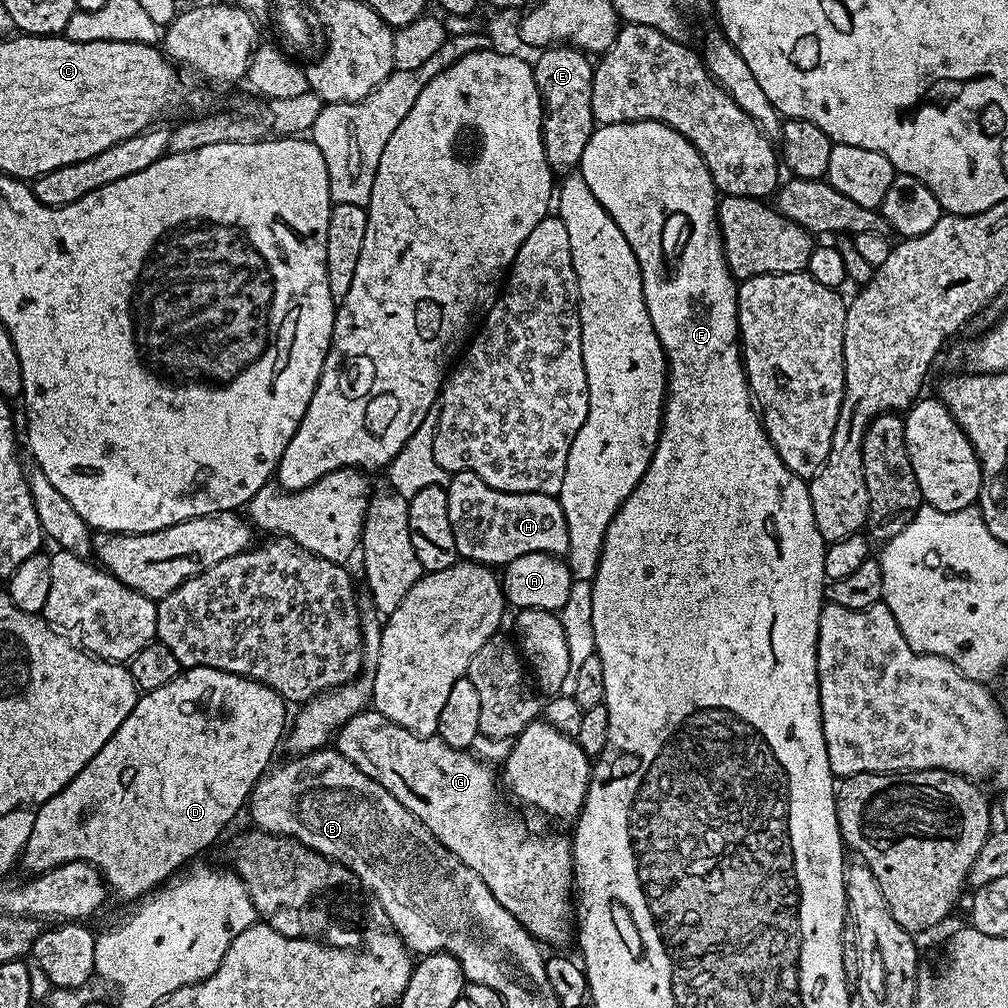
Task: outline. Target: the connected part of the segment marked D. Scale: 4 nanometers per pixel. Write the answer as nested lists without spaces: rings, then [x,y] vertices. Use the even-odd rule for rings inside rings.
[[[185,668],[180,675],[166,682],[166,686],[158,686],[158,690],[143,693],[137,699],[134,710],[128,715],[126,722],[118,726],[110,742],[106,742],[106,746],[102,746],[102,750],[98,750],[98,754],[90,758],[88,765],[61,792],[54,794],[54,798],[50,798],[35,809],[34,830],[30,830],[30,842],[26,842],[24,847],[22,868],[24,864],[28,874],[39,874],[49,872],[51,868],[57,868],[60,864],[81,860],[87,864],[93,864],[100,871],[109,889],[115,895],[117,892],[124,900],[137,899],[136,901],[139,901],[157,891],[161,885],[171,881],[185,867],[183,864],[187,860],[192,860],[199,852],[206,851],[219,838],[220,831],[239,812],[242,812],[248,803],[249,796],[252,795],[253,786],[258,783],[265,772],[269,771],[273,763],[271,760],[276,752],[276,743],[279,740],[281,743],[285,739],[286,725],[290,720],[288,708],[286,701],[274,690],[270,690],[270,686],[259,684],[257,680],[251,680],[233,672],[223,672],[217,668]]]

